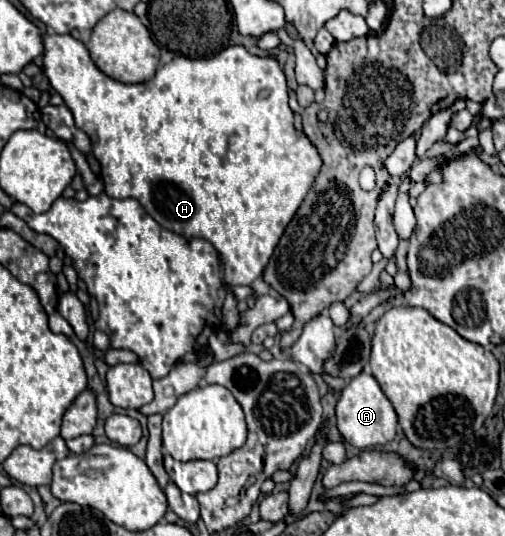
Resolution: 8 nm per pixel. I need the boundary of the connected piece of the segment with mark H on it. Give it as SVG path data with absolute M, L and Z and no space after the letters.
M59 33L45 35L43 45L45 45L43 71L49 77L51 87L65 99L65 105L71 109L77 127L81 131L85 131L87 137L91 139L91 151L101 165L101 179L105 183L105 193L115 199L137 199L143 205L143 209L147 209L147 213L159 225L165 225L169 231L179 233L183 237L201 237L201 239L207 239L209 243L213 243L213 247L217 249L219 259L225 267L223 281L229 287L249 285L257 277L261 277L279 237L283 235L291 217L303 203L307 191L315 183L315 177L321 169L319 151L315 149L315 145L311 145L311 139L303 131L297 131L293 127L293 111L287 103L287 99L289 99L287 81L285 81L283 69L277 63L277 59L275 57L257 57L257 55L251 55L241 45L231 45L209 59L189 59L189 57L177 55L171 63L159 67L153 79L149 79L145 83L137 83L137 85L127 85L127 83L119 83L119 81L107 77L103 71L99 71L97 65L93 63L93 59L89 57L87 47L81 41L73 39L71 35L59 35Z

